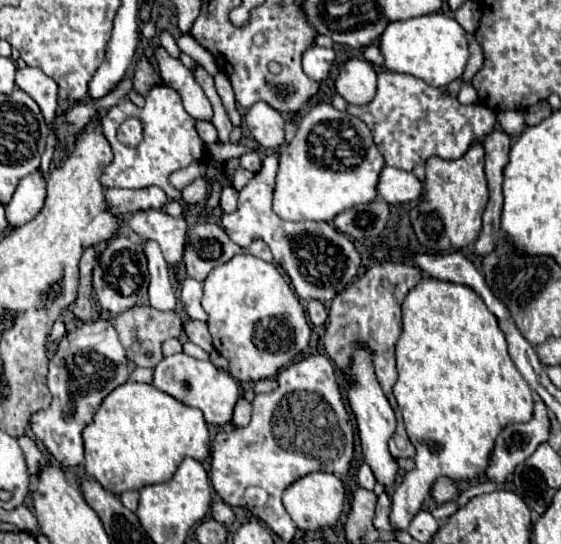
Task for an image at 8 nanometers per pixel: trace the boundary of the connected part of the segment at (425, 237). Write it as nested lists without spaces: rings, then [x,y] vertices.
[[[474,142],[460,160],[426,160],[424,200],[410,210],[412,228],[418,242],[428,252],[460,250],[472,244],[482,228],[482,212],[488,202],[488,186],[484,178],[484,146]]]

